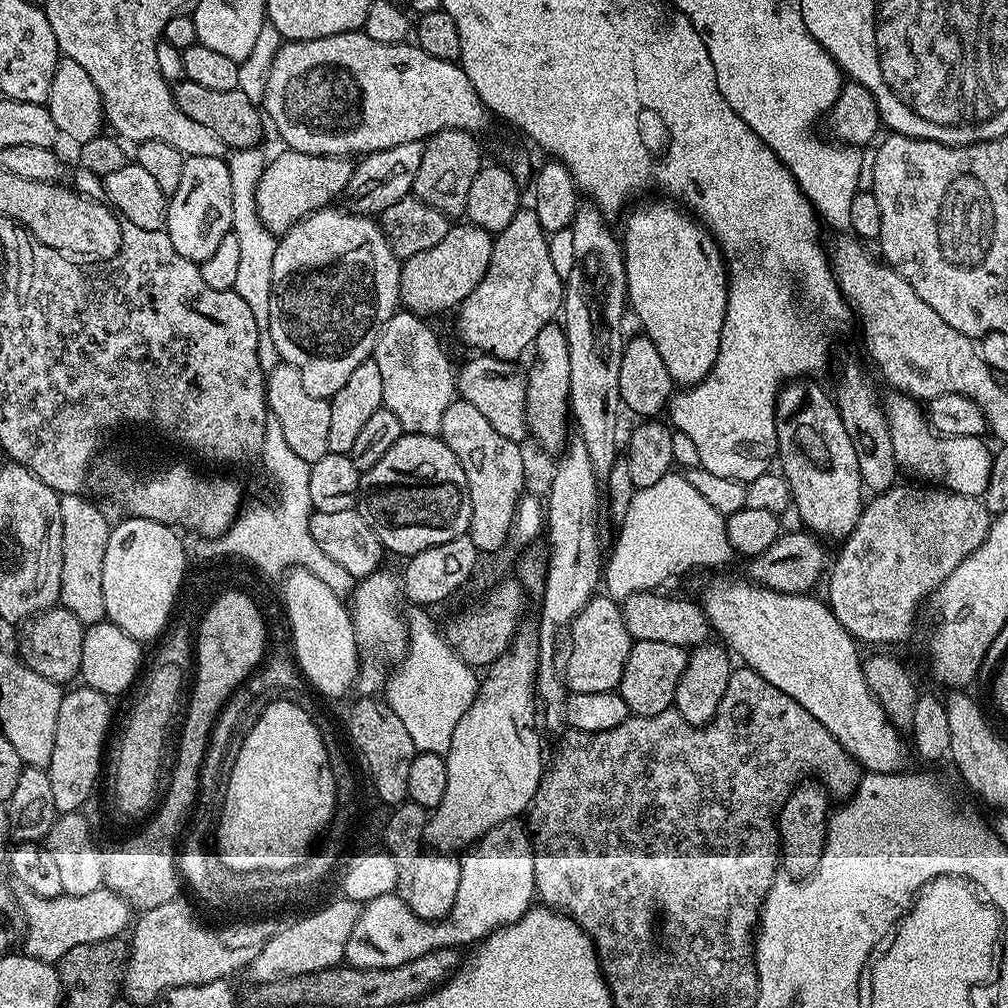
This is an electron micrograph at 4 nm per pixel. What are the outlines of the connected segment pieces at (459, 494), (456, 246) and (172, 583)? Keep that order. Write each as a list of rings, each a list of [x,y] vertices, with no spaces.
[[[409,432],[400,436],[398,442],[382,454],[382,459],[370,466],[370,470],[360,474],[358,510],[389,553],[397,552],[401,558],[407,558],[422,550],[430,550],[430,546],[442,546],[442,542],[465,535],[470,526],[470,490],[466,470],[462,470],[454,450],[450,450],[439,435],[423,436]]]
[[[456,222],[438,246],[414,254],[400,265],[400,304],[409,312],[424,318],[427,312],[459,309],[460,304],[474,294],[474,286],[482,282],[490,266],[493,233],[471,222]]]
[[[129,515],[128,520],[116,524],[103,541],[102,558],[102,594],[106,601],[106,618],[114,626],[126,630],[130,638],[147,642],[155,636],[163,637],[169,627],[168,619],[172,616],[172,607],[177,607],[181,589],[186,583],[188,556],[184,553],[184,544],[180,541],[181,533],[173,525],[154,522],[150,518]]]

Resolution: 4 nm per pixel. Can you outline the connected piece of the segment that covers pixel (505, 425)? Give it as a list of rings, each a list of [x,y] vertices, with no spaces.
[[[472,354],[472,357],[465,362],[464,365],[459,365],[458,371],[456,372],[456,391],[458,393],[459,399],[470,402],[470,406],[474,406],[474,410],[479,410],[482,414],[482,418],[486,418],[486,422],[490,422],[490,426],[494,426],[494,430],[498,430],[498,434],[502,434],[502,438],[510,438],[517,442],[523,441],[524,438],[529,435],[528,426],[527,426],[527,412],[526,412],[526,398],[527,398],[527,380],[528,377],[523,371],[519,372],[516,369],[517,365],[511,360],[503,360],[497,356],[490,356],[487,354]]]

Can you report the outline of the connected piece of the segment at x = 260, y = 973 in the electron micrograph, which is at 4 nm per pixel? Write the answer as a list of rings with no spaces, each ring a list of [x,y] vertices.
[[[337,898],[325,908],[286,925],[281,932],[280,929],[273,931],[270,942],[262,946],[258,958],[248,964],[246,976],[252,979],[253,985],[272,984],[281,978],[306,976],[309,972],[337,967],[338,958],[344,955],[346,942],[350,942],[350,933],[354,930],[354,922],[358,922],[360,910],[361,905],[357,901]]]

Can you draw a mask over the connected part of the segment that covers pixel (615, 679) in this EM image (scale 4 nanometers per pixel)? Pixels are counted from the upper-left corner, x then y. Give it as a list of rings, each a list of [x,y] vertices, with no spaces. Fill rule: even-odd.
[[[597,594],[586,602],[583,610],[572,620],[570,629],[572,648],[569,650],[568,661],[564,668],[564,683],[569,693],[578,694],[602,694],[603,692],[614,692],[620,687],[622,670],[626,670],[626,658],[633,646],[632,635],[626,630],[624,614],[619,603],[615,604],[608,596]]]

